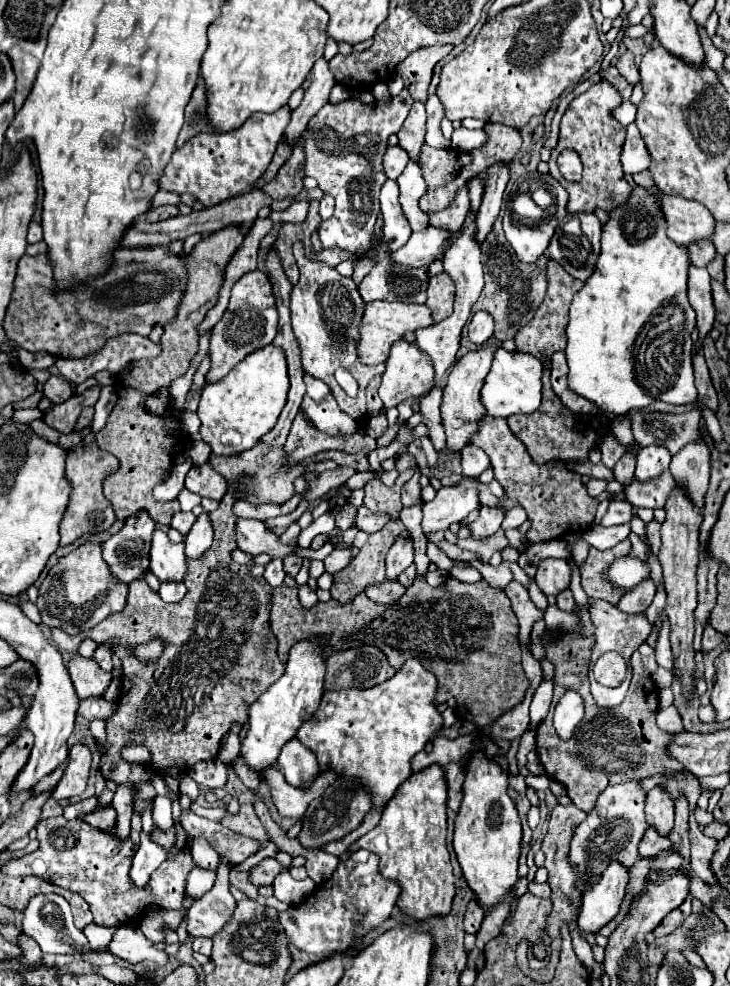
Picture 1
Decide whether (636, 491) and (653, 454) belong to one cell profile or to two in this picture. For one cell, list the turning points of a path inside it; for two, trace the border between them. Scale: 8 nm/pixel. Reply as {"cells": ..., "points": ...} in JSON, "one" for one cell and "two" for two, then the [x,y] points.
{"cells":"two","points":[[635,478],[643,482],[653,480],[654,477],[669,469]]}

